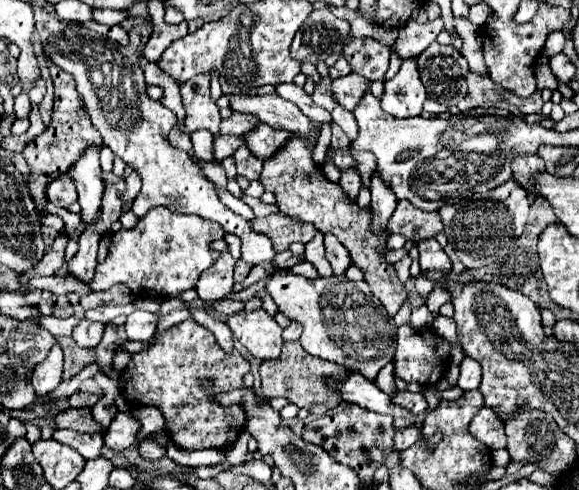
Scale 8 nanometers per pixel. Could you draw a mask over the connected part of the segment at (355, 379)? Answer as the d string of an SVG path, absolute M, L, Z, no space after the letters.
M351 373L349 379L343 383L335 383L333 379L325 381L329 387L337 389L343 401L347 403L359 403L361 407L367 407L369 411L391 415L391 417L405 417L409 419L411 413L391 401L389 395L385 395L373 381L367 381L361 373Z

